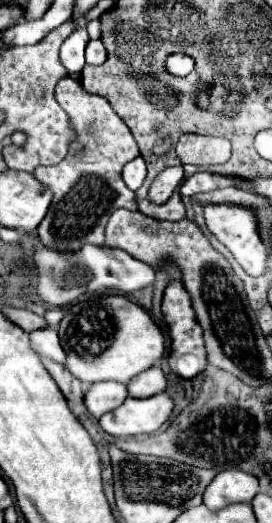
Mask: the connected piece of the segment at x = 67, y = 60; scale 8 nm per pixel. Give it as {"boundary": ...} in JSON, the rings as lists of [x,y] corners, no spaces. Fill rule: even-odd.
{"boundary":[[[73,19],[73,21],[79,23],[79,29],[65,39],[65,43],[61,45],[61,51],[59,51],[59,53],[61,53],[61,55],[59,55],[61,65],[67,69],[69,75],[81,73],[81,69],[83,69],[83,65],[85,65],[85,55],[83,55],[83,51],[85,51],[85,45],[87,45],[87,41],[89,41],[87,29],[85,29],[87,21],[85,21],[85,19]]]}

